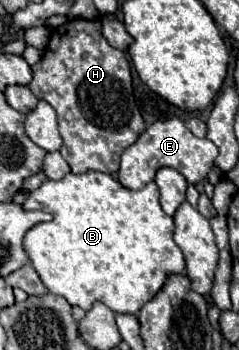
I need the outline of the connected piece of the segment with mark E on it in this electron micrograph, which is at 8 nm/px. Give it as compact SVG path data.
M172 117L166 121L152 123L136 139L136 143L132 143L130 147L124 149L124 153L120 157L117 177L118 181L128 189L142 189L146 183L154 181L154 175L160 167L172 167L172 169L180 171L188 183L198 183L210 173L216 155L218 155L218 149L214 147L214 143L210 143L208 139L200 139L200 137L192 135L186 129L184 120Z

